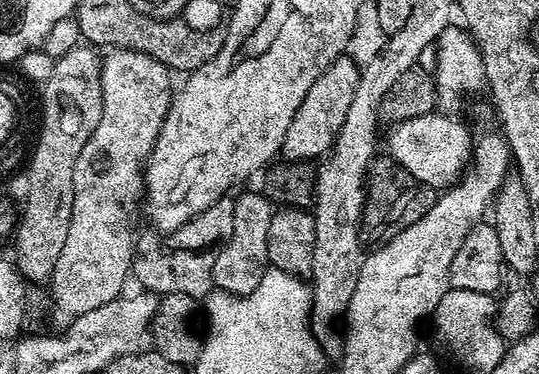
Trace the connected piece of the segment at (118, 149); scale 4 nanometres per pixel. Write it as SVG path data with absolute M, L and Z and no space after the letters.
M114 49L107 57L101 58L102 74L102 110L100 123L96 123L96 131L92 131L92 139L84 143L80 155L76 155L76 167L72 167L72 219L68 227L68 239L64 239L64 247L60 250L60 259L56 259L56 267L48 278L50 285L50 301L54 304L54 321L60 327L67 327L76 318L88 315L88 311L96 311L96 307L104 307L104 303L112 303L123 296L126 277L131 276L134 264L134 246L136 233L130 230L130 220L134 212L139 212L140 198L144 193L144 166L154 142L158 140L158 132L162 120L170 109L170 77L172 71L164 63L157 61L136 49Z

